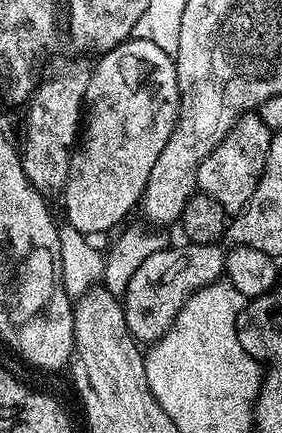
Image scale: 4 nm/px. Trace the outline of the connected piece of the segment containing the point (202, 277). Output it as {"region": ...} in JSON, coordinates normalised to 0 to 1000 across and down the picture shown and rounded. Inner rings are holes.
{"region":[[[660,559],[649,566],[649,573],[592,568],[514,596],[454,651],[440,681],[447,753],[465,776],[507,797],[532,799],[571,785],[617,748],[624,725],[638,725],[652,697],[667,697],[667,688],[695,679],[695,670],[738,661],[801,626],[801,582],[784,561]]]}

